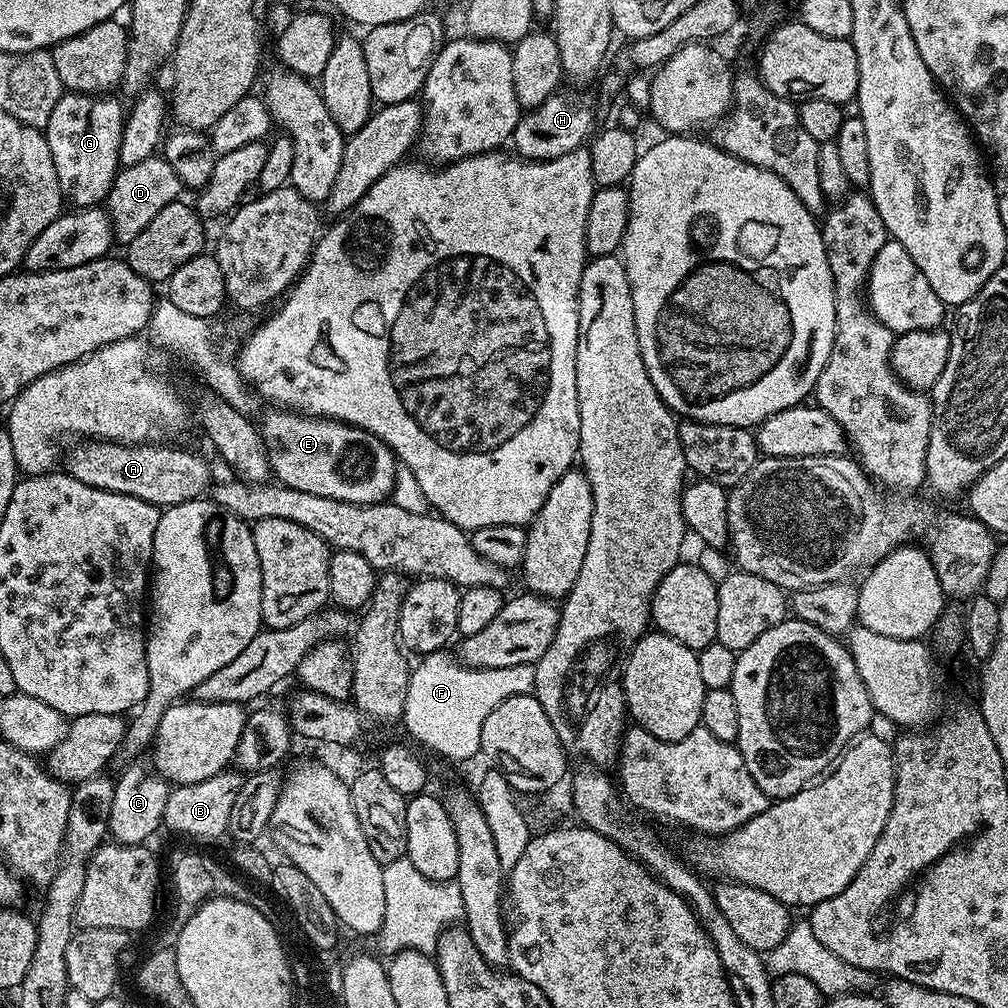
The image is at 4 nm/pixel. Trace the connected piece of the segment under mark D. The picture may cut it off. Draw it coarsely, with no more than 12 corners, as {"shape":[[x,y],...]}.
{"shape":[[163,155],[121,167],[106,201],[127,246],[182,185]]}

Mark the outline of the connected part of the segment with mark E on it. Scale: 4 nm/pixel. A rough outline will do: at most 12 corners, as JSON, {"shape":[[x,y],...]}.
{"shape":[[268,410],[287,488],[351,504],[392,494],[398,461],[340,420]]}

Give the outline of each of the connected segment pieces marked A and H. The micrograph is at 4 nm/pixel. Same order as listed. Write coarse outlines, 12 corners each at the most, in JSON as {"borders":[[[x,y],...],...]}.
{"borders":[[[158,442],[73,444],[69,476],[161,510],[214,483],[196,453]],[[557,94],[521,115],[510,144],[522,160],[585,147],[591,106]]]}

